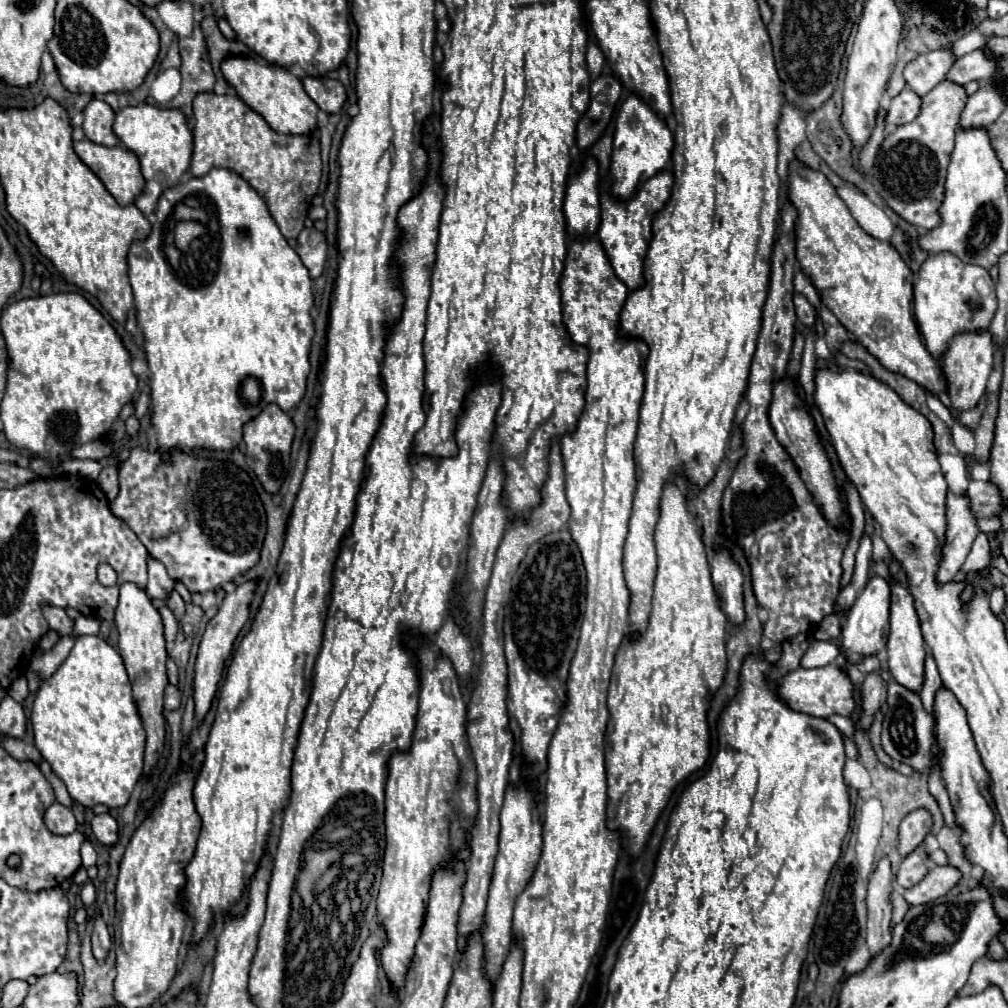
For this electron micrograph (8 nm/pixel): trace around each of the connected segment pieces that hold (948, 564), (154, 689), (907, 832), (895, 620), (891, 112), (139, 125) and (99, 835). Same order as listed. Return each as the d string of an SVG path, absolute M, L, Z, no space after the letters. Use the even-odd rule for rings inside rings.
M948 493L946 503L946 543L944 543L944 559L938 569L938 581L950 581L962 567L974 537L980 533L976 525L976 517L972 517L972 505L968 505L968 495Z
M132 583L120 585L120 599L118 599L114 623L120 633L118 649L124 657L126 671L128 671L128 677L130 677L130 683L134 689L134 701L138 705L138 711L140 711L140 717L144 723L144 731L148 735L146 755L144 755L144 771L148 771L158 761L158 755L164 747L162 697L164 697L164 687L168 685L168 677L166 677L168 653L166 653L166 639L164 639L164 623L162 623L158 609L152 603L152 599L146 595L146 591Z
M916 809L908 817L904 817L904 821L900 823L900 835L898 835L900 857L906 857L908 853L912 853L930 833L930 829L932 829L932 815L926 809Z
M892 561L890 571L894 575L894 579L898 581L896 585L892 585L892 607L890 607L890 635L888 635L888 671L892 673L892 677L896 679L896 683L904 685L908 691L912 693L920 693L922 691L922 683L924 683L924 655L926 655L926 643L924 637L920 633L920 621L916 617L914 611L914 601L912 595L908 591L908 581L906 575L902 573L902 569L898 567L896 561Z
M904 89L898 97L894 97L890 101L886 121L896 123L896 125L912 123L920 113L920 105L922 105L922 97L916 97L916 93L912 93L912 89Z
M140 103L134 107L128 105L116 113L114 133L118 135L120 143L126 149L134 151L140 159L142 175L146 179L146 189L136 199L136 207L146 217L150 217L156 209L156 201L162 195L162 191L168 187L174 187L190 167L194 137L188 127L188 119L184 117L184 113L180 113L180 109L160 109L148 103ZM160 175L164 179L160 179Z
M110 813L104 815L94 815L92 819L92 833L96 839L104 845L114 845L118 841L118 823Z

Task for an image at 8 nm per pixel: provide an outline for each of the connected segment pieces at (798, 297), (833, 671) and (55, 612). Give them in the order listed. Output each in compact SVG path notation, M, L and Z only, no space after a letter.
M794 293L793 303L796 305L798 321L800 321L804 327L814 329L814 325L816 325L816 309L810 305L808 299L802 294Z
M830 663L824 667L814 667L814 669L798 667L796 671L790 671L788 675L782 677L782 681L778 685L778 695L788 703L790 709L808 713L814 717L830 717L834 713L852 717L858 711L854 683L850 681L848 671L836 663Z
M42 605L42 613L46 617L46 621L50 623L52 629L56 629L60 635L68 635L72 631L72 619L68 619L66 611L62 607L54 607L54 605Z

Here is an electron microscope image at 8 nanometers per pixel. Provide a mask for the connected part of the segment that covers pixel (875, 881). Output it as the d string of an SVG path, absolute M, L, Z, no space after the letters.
M880 859L874 875L868 885L868 935L866 945L872 957L878 957L892 941L892 925L890 925L890 893L892 893L892 865L890 859Z

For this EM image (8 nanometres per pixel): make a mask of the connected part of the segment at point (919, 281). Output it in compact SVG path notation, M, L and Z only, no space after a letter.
M932 253L922 263L914 283L914 315L928 351L934 357L944 355L950 339L958 331L986 329L996 311L994 281L984 267L964 265L952 253Z

